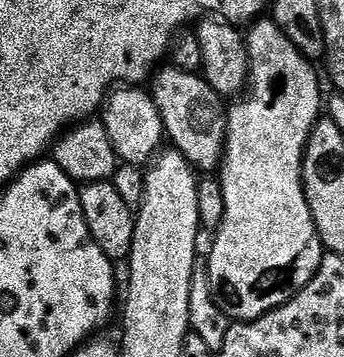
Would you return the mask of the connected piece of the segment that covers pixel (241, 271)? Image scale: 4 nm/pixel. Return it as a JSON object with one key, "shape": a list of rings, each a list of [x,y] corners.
{"shape":[[[261,17],[251,24],[246,31],[248,45],[248,86],[246,94],[237,98],[236,103],[227,108],[226,122],[224,125],[224,157],[218,168],[218,178],[222,185],[222,197],[226,203],[226,213],[221,225],[214,232],[216,240],[212,243],[212,252],[208,255],[206,266],[210,277],[210,289],[214,301],[222,309],[222,313],[229,320],[250,323],[252,320],[278,309],[286,301],[290,301],[302,290],[314,277],[314,273],[320,268],[321,261],[325,257],[324,244],[320,241],[320,234],[314,225],[314,217],[311,215],[310,205],[307,204],[306,193],[303,185],[303,157],[307,147],[307,141],[311,136],[315,125],[322,118],[322,99],[320,103],[320,79],[316,76],[313,60],[307,59],[302,52],[294,49],[294,41],[278,29],[278,25],[270,17]]]}

